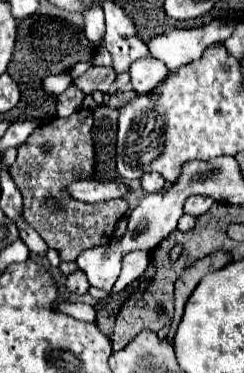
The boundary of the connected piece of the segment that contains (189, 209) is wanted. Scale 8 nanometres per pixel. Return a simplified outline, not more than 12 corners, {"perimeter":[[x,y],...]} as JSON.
{"perimeter":[[190,197],[184,213],[200,217],[212,207],[210,197]]}

